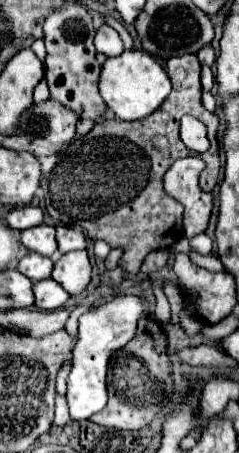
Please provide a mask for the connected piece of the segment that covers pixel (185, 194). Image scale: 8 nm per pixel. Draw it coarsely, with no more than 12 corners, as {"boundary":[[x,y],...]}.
{"boundary":[[184,157],[164,175],[166,193],[186,207],[184,235],[206,231],[212,193],[198,185],[206,163]]}

